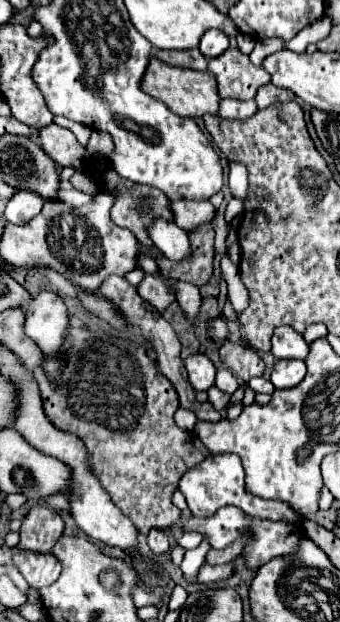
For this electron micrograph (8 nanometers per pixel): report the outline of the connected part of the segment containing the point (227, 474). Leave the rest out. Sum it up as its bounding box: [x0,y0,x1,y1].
[180,454,296,524]

